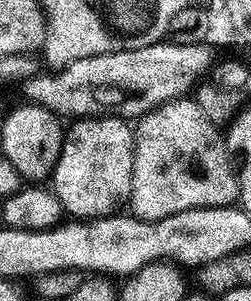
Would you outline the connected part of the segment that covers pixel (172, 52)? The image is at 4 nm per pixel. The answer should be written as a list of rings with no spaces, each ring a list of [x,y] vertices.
[[[163,41],[144,49],[80,57],[80,61],[72,61],[72,65],[46,73],[50,75],[34,75],[27,83],[21,84],[20,91],[26,94],[29,102],[48,109],[66,121],[103,119],[109,115],[134,121],[173,99],[189,96],[214,67],[214,55],[215,48],[205,42],[176,45]]]

